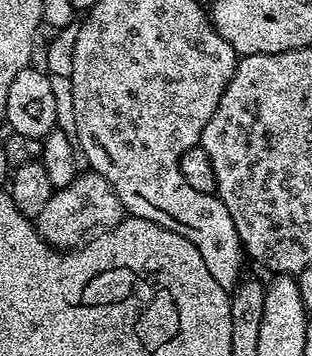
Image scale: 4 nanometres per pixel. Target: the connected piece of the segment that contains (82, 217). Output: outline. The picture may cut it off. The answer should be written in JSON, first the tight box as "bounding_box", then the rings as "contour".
{"bounding_box":[34,170,125,250],"contour":[[[86,170],[75,176],[68,187],[55,189],[47,205],[34,218],[34,225],[42,240],[51,248],[69,250],[79,247],[86,237],[96,231],[114,228],[125,216],[125,208],[111,184],[98,172]]]}

